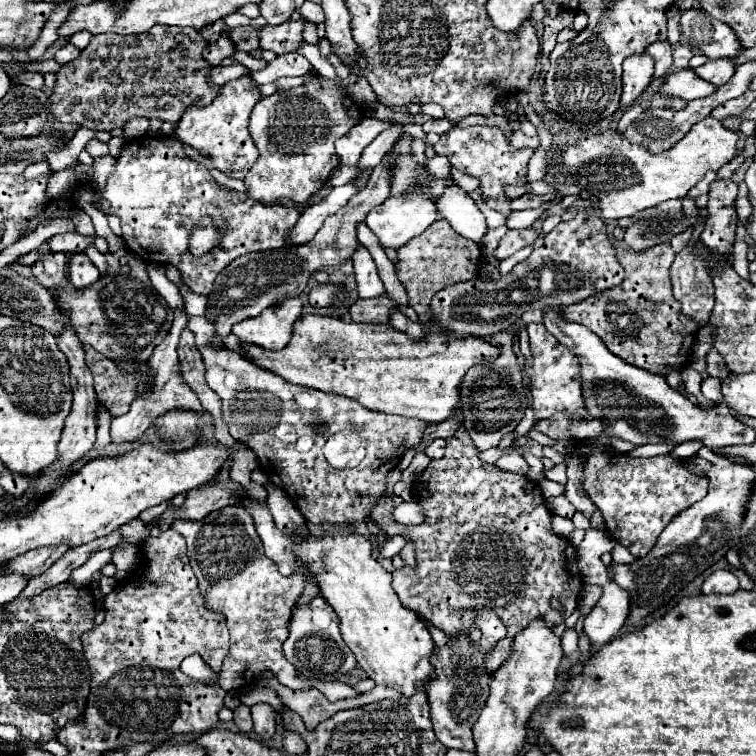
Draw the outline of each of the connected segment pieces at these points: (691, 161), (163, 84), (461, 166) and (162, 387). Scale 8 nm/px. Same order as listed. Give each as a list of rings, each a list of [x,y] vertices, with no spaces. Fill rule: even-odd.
[[[715,117],[695,123],[679,143],[663,153],[649,153],[647,147],[625,141],[617,131],[603,131],[581,137],[575,145],[561,145],[559,165],[565,167],[563,175],[573,177],[569,183],[577,183],[581,191],[599,201],[603,219],[621,219],[657,207],[667,199],[683,199],[707,171],[717,171],[735,157],[737,139],[737,133],[725,129]]]
[[[155,25],[149,33],[141,33],[137,37],[121,37],[115,33],[95,35],[89,47],[81,51],[79,59],[59,69],[57,83],[49,97],[49,113],[61,123],[77,123],[93,131],[111,131],[113,127],[123,127],[125,121],[133,117],[157,117],[161,121],[177,123],[187,107],[205,107],[219,93],[219,87],[209,87],[211,67],[205,65],[201,57],[205,43],[207,41],[195,29],[173,29],[165,25]]]
[[[453,127],[443,133],[439,143],[433,147],[437,155],[445,155],[453,167],[459,171],[481,179],[481,193],[491,209],[503,213],[505,217],[511,213],[509,201],[503,195],[507,185],[525,185],[527,183],[527,165],[533,155],[533,149],[515,149],[505,141],[505,135],[497,127]]]
[[[177,309],[175,311],[175,319],[173,319],[173,325],[167,333],[167,337],[157,345],[157,349],[153,351],[151,359],[149,359],[149,367],[153,369],[153,375],[151,375],[151,381],[149,381],[149,389],[141,391],[137,395],[137,399],[131,403],[131,409],[127,415],[123,417],[115,417],[113,423],[111,423],[111,441],[113,443],[131,443],[131,441],[141,441],[145,429],[153,423],[153,419],[169,409],[175,409],[175,407],[183,407],[183,409],[193,409],[201,415],[201,421],[203,425],[207,427],[213,427],[215,421],[213,417],[201,407],[199,403],[199,397],[185,385],[183,377],[179,375],[179,357],[177,357],[177,345],[179,345],[179,335],[181,331],[187,327],[187,313],[185,309]]]

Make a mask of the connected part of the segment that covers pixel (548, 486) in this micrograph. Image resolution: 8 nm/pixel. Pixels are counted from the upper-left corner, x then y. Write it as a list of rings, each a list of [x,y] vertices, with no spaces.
[[[544,479],[539,484],[539,488],[546,499],[555,498],[565,491],[564,486],[548,479]]]

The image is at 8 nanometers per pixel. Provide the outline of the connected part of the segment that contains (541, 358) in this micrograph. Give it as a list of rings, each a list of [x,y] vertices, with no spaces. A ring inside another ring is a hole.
[[[537,323],[527,325],[527,333],[529,333],[529,345],[531,345],[531,367],[527,367],[527,375],[529,375],[529,389],[533,395],[533,413],[535,419],[549,419],[555,413],[565,413],[567,419],[585,419],[591,421],[593,415],[589,415],[587,407],[585,407],[585,399],[583,399],[583,387],[581,387],[581,371],[579,371],[579,361],[577,357],[565,349],[565,345],[561,345],[559,341],[555,341],[555,337]]]

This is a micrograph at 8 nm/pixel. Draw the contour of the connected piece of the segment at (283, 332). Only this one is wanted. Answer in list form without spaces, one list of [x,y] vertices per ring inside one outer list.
[[[287,297],[265,309],[261,315],[233,325],[233,333],[243,341],[277,351],[287,345],[293,333],[293,323],[301,317],[301,307],[303,303],[299,297]]]

